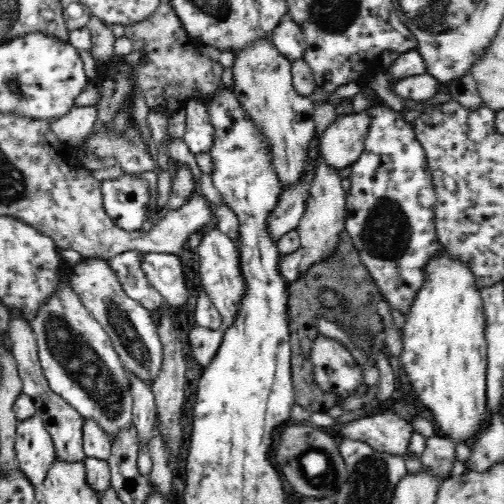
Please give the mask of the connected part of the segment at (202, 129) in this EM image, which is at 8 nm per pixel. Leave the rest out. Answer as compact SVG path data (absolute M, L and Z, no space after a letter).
M203 96L190 98L183 108L186 110L184 142L192 154L208 151L212 146L212 123L208 120Z

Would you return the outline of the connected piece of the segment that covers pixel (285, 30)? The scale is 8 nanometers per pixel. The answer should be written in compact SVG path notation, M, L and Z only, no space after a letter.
M285 15L276 28L272 30L271 38L274 40L276 48L287 56L290 60L303 58L305 46L305 38L300 24L296 24L291 17Z

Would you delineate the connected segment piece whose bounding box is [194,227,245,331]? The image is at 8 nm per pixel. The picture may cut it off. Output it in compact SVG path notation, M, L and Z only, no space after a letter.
M219 228L208 230L200 244L198 244L198 256L200 256L200 269L195 271L194 281L204 289L222 317L220 329L224 331L226 325L232 321L233 313L240 304L240 296L244 294L245 281L242 280L240 263L238 263L237 244L232 242L226 234L222 234Z

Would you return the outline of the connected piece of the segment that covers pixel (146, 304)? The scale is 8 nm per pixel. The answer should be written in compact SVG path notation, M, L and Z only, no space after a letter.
M137 251L124 252L109 259L109 264L116 270L126 294L137 300L144 308L154 312L163 306L165 300L146 279L138 255Z

